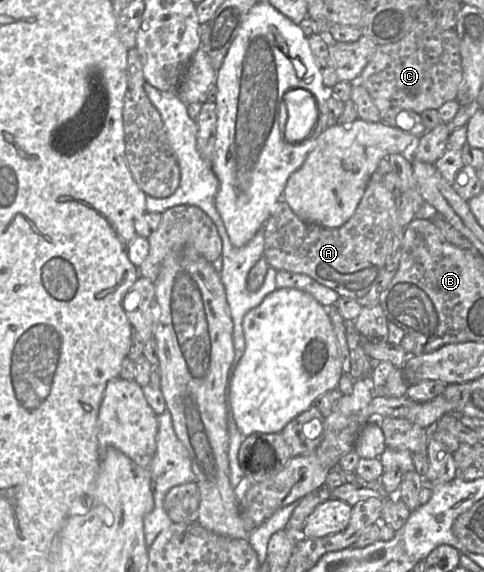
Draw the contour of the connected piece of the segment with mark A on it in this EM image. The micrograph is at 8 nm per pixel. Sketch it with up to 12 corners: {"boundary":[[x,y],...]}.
{"boundary":[[378,171],[341,227],[304,222],[284,199],[263,256],[378,305],[405,229]]}

